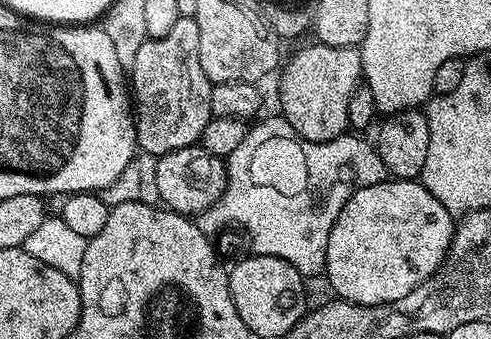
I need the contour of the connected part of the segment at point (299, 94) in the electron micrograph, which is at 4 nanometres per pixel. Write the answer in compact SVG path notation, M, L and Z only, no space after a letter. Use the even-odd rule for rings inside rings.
M313 45L296 51L287 62L285 59L277 75L278 102L282 105L281 117L301 138L309 142L327 142L347 133L350 124L348 100L352 100L352 92L356 92L363 81L362 51L352 46Z

